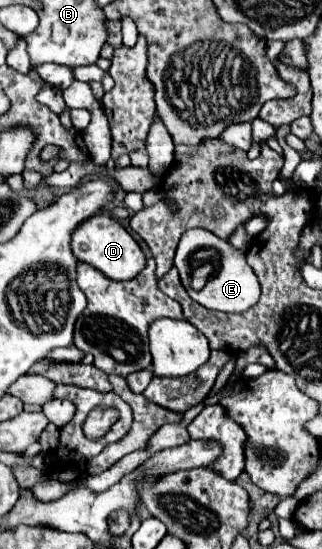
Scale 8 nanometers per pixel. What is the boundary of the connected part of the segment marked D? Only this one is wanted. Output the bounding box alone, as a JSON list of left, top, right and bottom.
[70,215,146,281]

